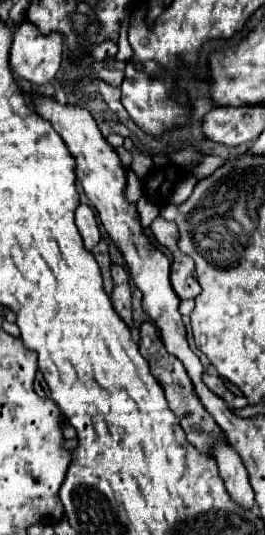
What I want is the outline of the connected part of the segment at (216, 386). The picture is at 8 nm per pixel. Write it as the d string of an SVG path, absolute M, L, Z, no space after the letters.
M205 372L205 374L203 374L203 382L205 382L205 386L207 386L213 394L217 394L219 398L223 398L227 404L231 404L231 402L235 400L235 396L227 390L227 386L223 384L223 380L221 380L219 376Z

